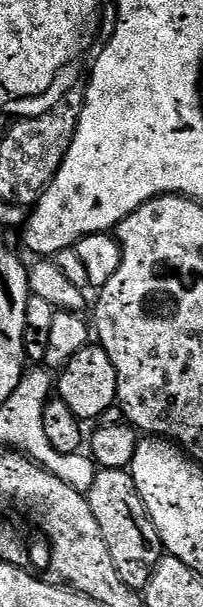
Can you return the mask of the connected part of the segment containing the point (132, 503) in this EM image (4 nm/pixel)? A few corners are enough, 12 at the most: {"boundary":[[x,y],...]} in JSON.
{"boundary":[[127,469],[86,495],[125,587],[150,586],[165,550]]}

